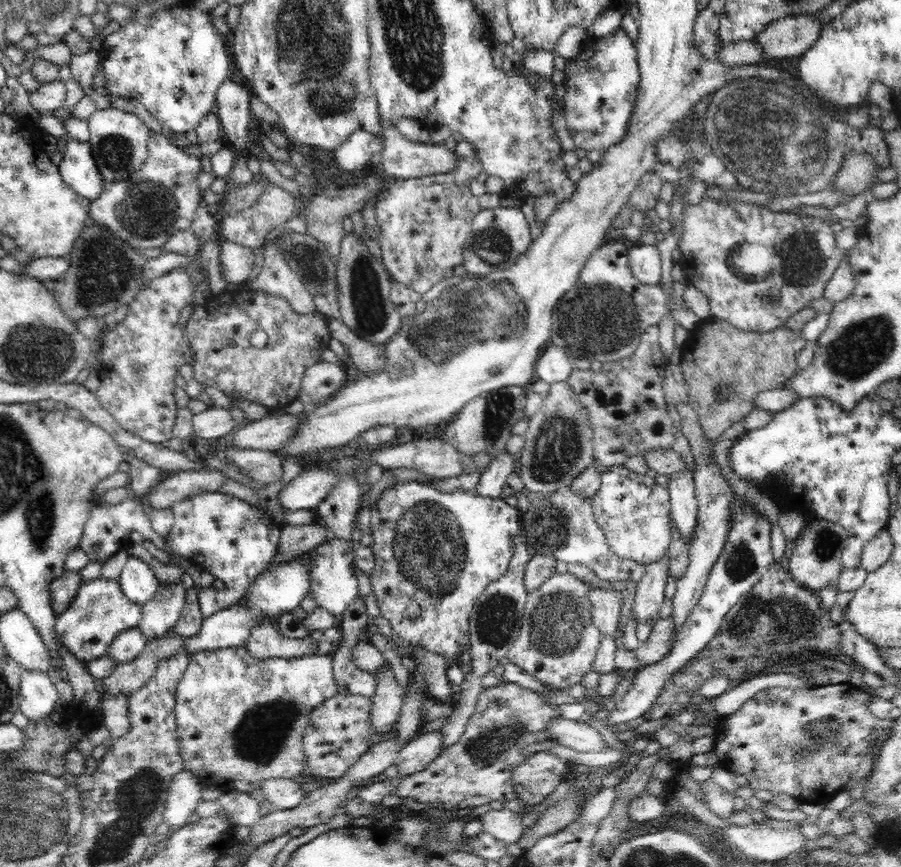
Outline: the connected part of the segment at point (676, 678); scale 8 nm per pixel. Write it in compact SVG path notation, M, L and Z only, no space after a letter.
M772 561L756 586L744 593L727 613L708 646L700 650L684 668L668 678L656 702L642 716L654 720L670 715L677 706L678 694L698 693L710 676L721 674L737 683L748 676L756 676L762 670L768 670L768 666L802 650L818 652L820 648L824 656L832 658L844 654L840 627L838 624L834 625L830 613L830 610L820 603L816 591L794 583L794 579L788 577L784 563Z

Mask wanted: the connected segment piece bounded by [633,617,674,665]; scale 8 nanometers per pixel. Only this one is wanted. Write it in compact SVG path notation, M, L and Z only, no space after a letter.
M672 618L666 620L655 619L652 622L652 629L649 637L641 642L637 651L634 652L635 658L642 660L644 664L654 664L668 654L670 640L674 636L674 621Z

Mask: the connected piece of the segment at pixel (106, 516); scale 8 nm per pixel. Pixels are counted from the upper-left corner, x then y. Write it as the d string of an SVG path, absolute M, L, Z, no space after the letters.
M126 499L120 504L112 504L112 506L102 506L97 504L90 511L88 520L86 521L81 541L79 542L80 550L88 555L88 560L95 563L100 568L111 557L127 548L132 543L131 534L142 534L152 544L155 544L160 550L166 548L168 539L158 535L152 527L149 516L144 513L140 499Z

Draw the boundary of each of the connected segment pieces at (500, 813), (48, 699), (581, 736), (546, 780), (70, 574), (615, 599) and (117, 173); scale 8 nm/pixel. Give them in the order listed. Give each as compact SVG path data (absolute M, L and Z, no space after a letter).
M490 810L480 819L484 826L483 832L492 834L496 840L505 844L516 843L525 831L522 826L522 818L514 812L502 810Z
M24 670L20 676L19 695L22 714L30 721L48 716L56 706L58 691L46 671Z
M561 716L552 720L546 731L550 740L557 740L559 744L578 752L602 752L609 748L600 732L588 725L586 720L572 721Z
M550 751L532 754L512 770L518 800L532 808L542 803L568 770L570 764Z
M65 569L62 576L55 578L49 586L50 606L54 614L59 615L66 611L73 602L82 586L82 577L79 572Z
M593 588L588 592L591 603L592 623L600 629L603 636L612 637L618 630L622 607L626 600L618 595L618 590Z
M115 107L106 110L96 109L88 118L90 127L89 141L92 155L104 182L124 180L130 182L133 174L146 162L149 129L134 113L125 112Z

